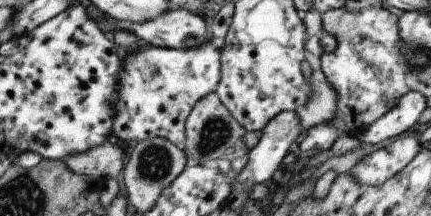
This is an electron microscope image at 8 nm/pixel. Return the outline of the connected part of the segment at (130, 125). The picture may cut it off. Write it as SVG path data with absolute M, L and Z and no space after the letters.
M211 39L191 49L141 45L140 50L135 50L132 56L123 60L119 99L112 125L113 137L128 142L158 137L182 146L191 110L219 85L221 50Z

